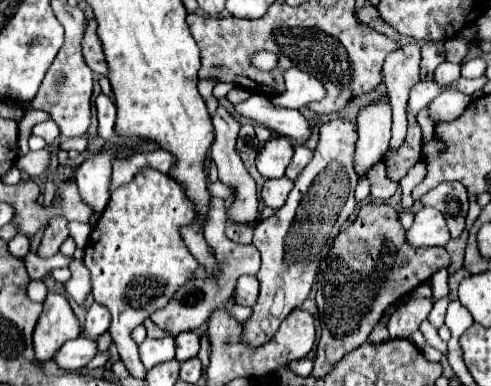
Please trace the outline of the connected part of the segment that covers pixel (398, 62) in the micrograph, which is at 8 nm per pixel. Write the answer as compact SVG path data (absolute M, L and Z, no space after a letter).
M410 44L408 48L400 48L392 54L386 56L384 66L384 82L390 98L390 106L394 112L394 122L392 122L392 140L388 146L388 152L394 154L406 138L406 102L408 102L408 92L410 88L420 82L420 46Z

